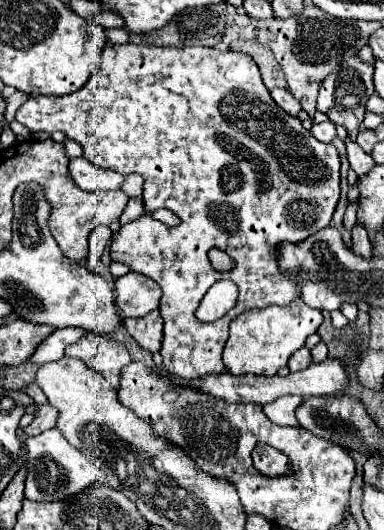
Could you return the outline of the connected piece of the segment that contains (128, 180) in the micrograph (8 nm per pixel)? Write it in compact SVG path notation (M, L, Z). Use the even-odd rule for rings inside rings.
M129 174L129 176L125 176L121 190L123 190L129 198L137 198L137 196L142 195L143 183L144 180L139 174Z

